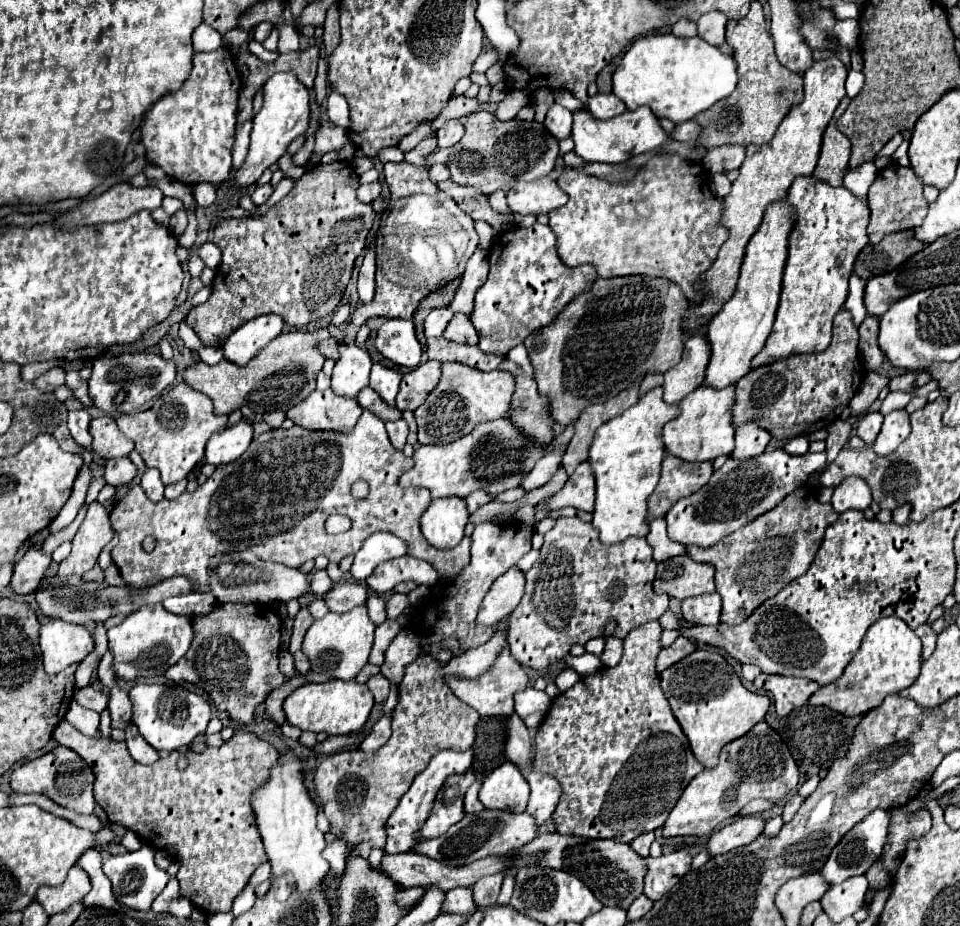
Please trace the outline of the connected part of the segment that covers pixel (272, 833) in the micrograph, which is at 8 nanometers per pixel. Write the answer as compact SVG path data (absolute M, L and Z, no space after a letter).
M292 753L282 755L278 759L278 765L272 769L270 781L254 793L252 807L256 813L268 861L272 865L272 879L290 873L296 881L296 889L300 893L310 893L312 889L318 889L326 879L326 875L330 873L330 863L322 855L324 847L328 845L324 833L316 829L318 809L308 797L300 771L302 765Z

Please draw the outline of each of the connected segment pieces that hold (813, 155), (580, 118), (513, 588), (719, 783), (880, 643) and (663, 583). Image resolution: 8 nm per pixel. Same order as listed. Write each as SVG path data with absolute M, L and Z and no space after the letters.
M814 61L812 67L804 71L804 101L790 107L788 115L782 119L776 135L768 145L750 143L746 147L746 159L740 165L740 175L732 183L732 191L724 197L724 213L720 223L730 231L730 237L722 245L714 265L708 269L706 275L702 275L702 287L708 291L708 295L700 305L690 305L690 311L684 321L686 331L698 327L702 321L716 315L716 311L722 309L722 303L726 303L732 297L738 281L738 271L744 259L744 249L750 237L758 231L766 207L784 197L796 177L812 175L826 125L830 123L840 99L846 95L846 75L848 71L842 63L838 63L836 67L822 67L818 61Z
M638 107L634 111L616 115L608 121L600 121L600 119L592 117L588 111L576 111L572 137L574 137L574 151L584 161L598 161L598 163L622 163L634 155L648 153L648 151L672 141L672 139L668 139L668 133L664 133L664 129L660 127L660 121L652 113L650 107Z
M512 567L512 571L506 571L500 579L494 581L488 595L484 597L476 623L484 627L494 627L504 619L508 613L516 609L524 595L524 575Z
M760 721L748 731L748 735L738 737L722 749L720 763L714 769L704 769L688 783L662 827L664 837L710 835L712 829L716 829L722 821L736 817L740 809L756 797L780 801L784 795L796 789L798 777L800 767L792 759L780 735L766 721Z
M898 617L878 619L864 635L862 647L844 669L842 677L834 683L828 683L808 699L812 705L826 705L844 715L860 715L878 707L886 695L906 689L920 673L922 663L922 645L916 633Z
M688 555L670 557L658 563L654 579L654 591L666 593L676 599L686 599L714 591L714 567L708 563L696 563Z

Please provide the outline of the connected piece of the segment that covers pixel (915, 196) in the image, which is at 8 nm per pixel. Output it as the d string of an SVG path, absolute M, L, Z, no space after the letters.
M890 163L888 167L878 171L876 181L870 185L868 191L868 207L870 207L870 223L868 223L868 237L870 243L880 243L884 235L902 231L902 229L914 229L922 223L928 201L922 195L922 179L914 175L910 167L900 167L898 163Z

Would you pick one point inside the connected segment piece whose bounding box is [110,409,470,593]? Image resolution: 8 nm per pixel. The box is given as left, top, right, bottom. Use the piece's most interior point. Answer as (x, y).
(275, 498)

